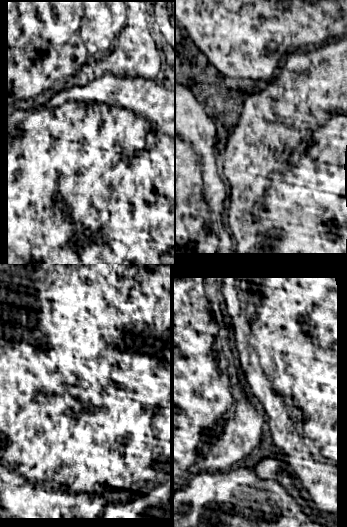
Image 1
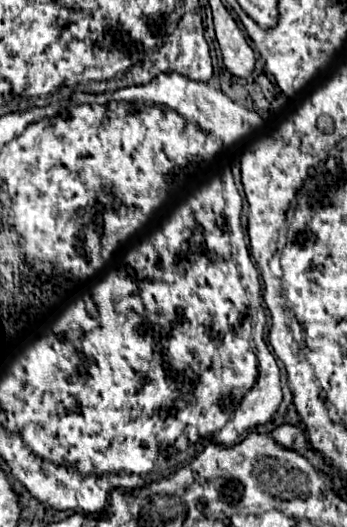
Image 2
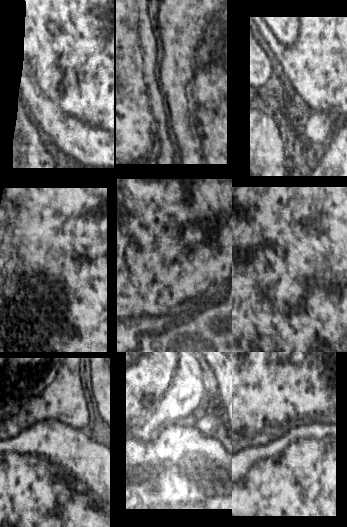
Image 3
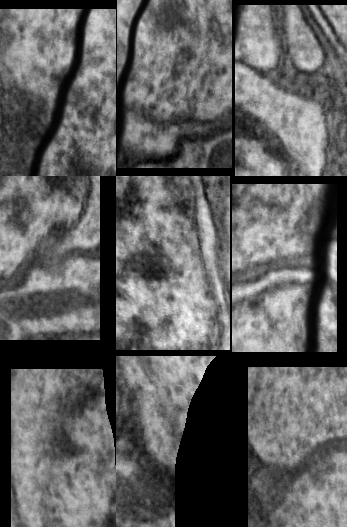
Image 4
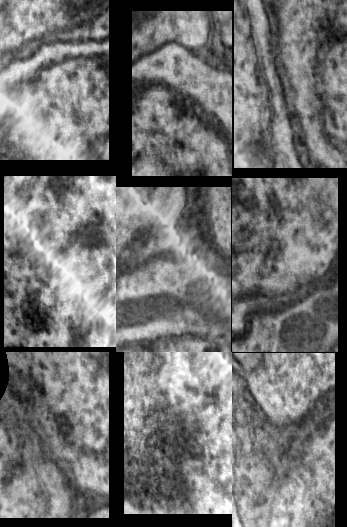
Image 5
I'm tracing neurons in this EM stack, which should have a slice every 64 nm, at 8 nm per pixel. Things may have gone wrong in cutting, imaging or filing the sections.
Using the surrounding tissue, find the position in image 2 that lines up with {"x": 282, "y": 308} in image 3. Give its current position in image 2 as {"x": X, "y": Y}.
{"x": 136, "y": 276}

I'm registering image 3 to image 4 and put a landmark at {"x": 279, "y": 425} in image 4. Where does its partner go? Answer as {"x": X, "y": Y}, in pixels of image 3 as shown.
{"x": 331, "y": 72}

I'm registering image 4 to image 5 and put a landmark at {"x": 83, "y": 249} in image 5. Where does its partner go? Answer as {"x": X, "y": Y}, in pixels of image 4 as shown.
{"x": 140, "y": 278}

